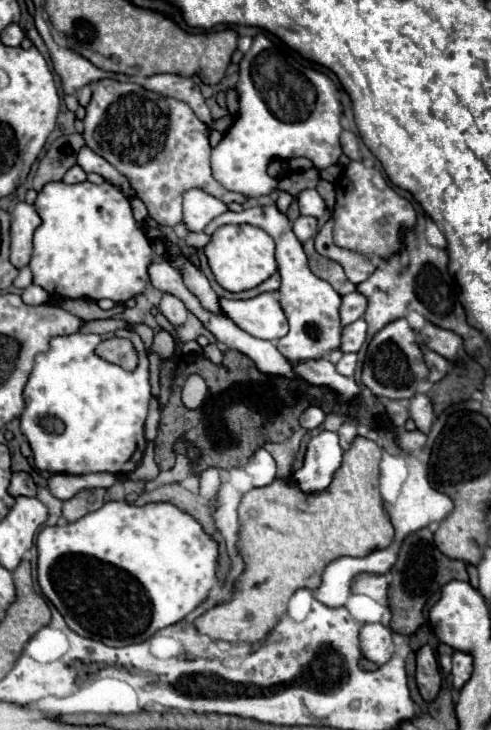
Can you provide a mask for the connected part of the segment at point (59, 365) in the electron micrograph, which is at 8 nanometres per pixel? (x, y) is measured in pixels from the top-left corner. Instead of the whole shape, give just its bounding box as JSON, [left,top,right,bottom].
[21,331,151,475]

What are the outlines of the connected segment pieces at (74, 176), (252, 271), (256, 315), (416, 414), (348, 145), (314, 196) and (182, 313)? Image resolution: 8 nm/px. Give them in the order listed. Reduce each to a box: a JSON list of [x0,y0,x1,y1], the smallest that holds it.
[[63,165,85,183],[205,225,277,293],[219,291,287,339],[407,393,435,435],[341,131,361,161],[299,189,327,219],[159,293,189,327]]

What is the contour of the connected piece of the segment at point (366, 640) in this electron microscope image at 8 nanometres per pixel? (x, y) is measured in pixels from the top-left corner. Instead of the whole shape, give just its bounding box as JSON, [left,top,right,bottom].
[359,623,391,665]

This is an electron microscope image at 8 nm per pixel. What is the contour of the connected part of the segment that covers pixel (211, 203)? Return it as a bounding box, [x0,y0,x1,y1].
[183,189,229,231]

